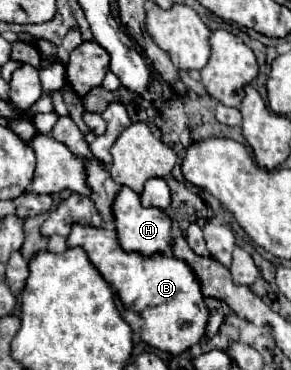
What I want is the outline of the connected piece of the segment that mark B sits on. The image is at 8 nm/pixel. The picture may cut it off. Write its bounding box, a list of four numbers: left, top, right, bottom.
[67,224,209,354]

